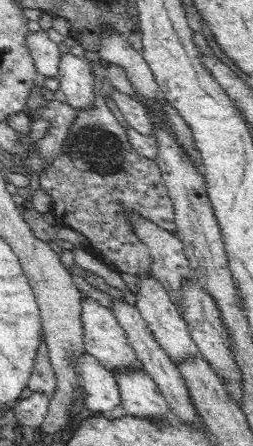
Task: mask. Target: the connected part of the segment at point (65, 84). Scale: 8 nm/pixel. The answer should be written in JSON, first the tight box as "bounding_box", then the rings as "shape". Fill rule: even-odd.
{"bounding_box":[57,53,93,109],"shape":[[[73,53],[61,54],[57,79],[66,102],[77,109],[93,105],[93,71],[91,63]]]}

